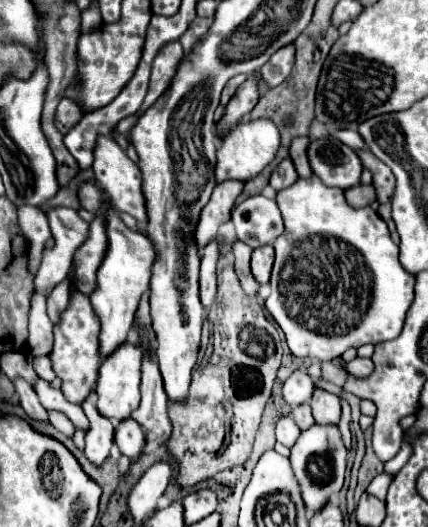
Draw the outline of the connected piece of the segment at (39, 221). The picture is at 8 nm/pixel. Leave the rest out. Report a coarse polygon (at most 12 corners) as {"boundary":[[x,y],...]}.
{"boundary":[[18,205],[20,231],[30,243],[28,271],[36,275],[52,239],[40,209]]}

